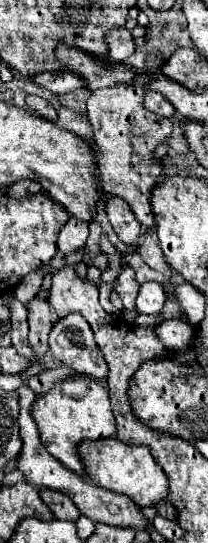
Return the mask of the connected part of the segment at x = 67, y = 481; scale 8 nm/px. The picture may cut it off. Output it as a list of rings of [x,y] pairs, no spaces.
[[[22,385],[16,389],[18,397],[20,397],[20,419],[18,419],[18,425],[20,425],[20,435],[22,435],[22,453],[18,457],[18,471],[24,473],[24,479],[26,483],[42,489],[54,489],[54,491],[60,491],[60,493],[66,493],[74,503],[76,507],[80,509],[82,515],[86,515],[88,519],[96,521],[96,523],[106,523],[106,525],[114,525],[114,527],[144,527],[146,525],[146,519],[144,515],[140,513],[140,509],[124,495],[118,495],[118,493],[112,493],[112,491],[106,491],[98,485],[92,485],[88,479],[76,475],[74,471],[70,471],[68,467],[64,467],[58,459],[54,459],[42,445],[40,441],[40,435],[38,435],[38,429],[36,429],[36,423],[30,415],[30,403],[34,403],[36,395],[34,391],[30,391],[30,387]]]

